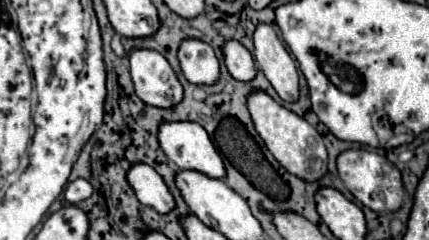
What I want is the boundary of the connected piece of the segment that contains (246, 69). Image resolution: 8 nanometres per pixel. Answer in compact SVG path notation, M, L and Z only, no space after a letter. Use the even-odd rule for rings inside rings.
M227 42L225 48L225 64L227 64L227 70L229 74L239 80L239 82L251 82L257 74L257 68L255 68L255 60L251 56L251 52L239 44L239 42Z

